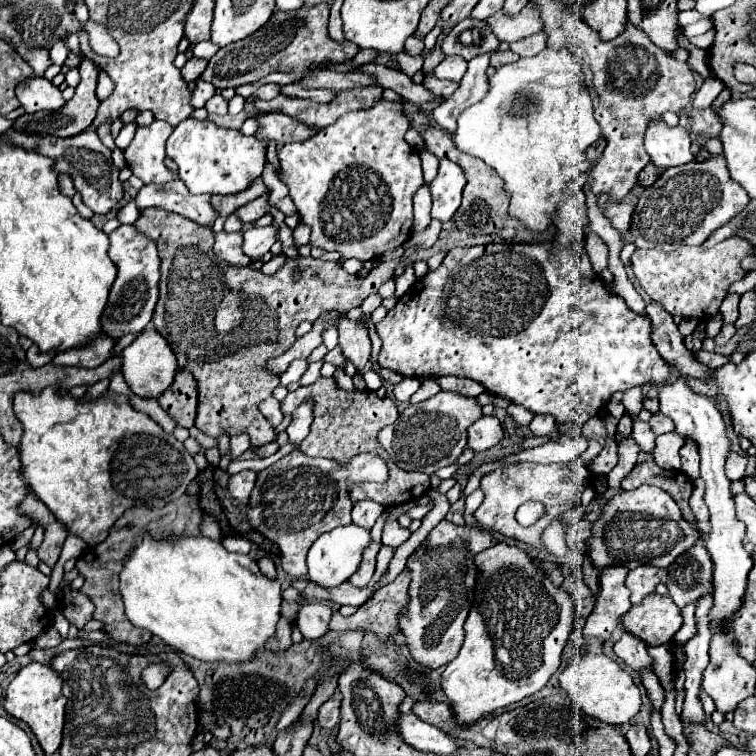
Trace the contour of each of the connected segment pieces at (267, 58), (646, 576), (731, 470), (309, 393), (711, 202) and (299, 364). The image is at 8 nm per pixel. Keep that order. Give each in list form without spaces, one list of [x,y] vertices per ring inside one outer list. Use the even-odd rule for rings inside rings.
[[[329,4],[305,6],[297,12],[275,10],[265,28],[259,28],[257,32],[253,32],[253,36],[247,36],[237,44],[227,44],[225,48],[221,48],[209,60],[201,78],[205,82],[211,82],[215,88],[223,90],[261,80],[271,72],[303,72],[329,62],[337,64],[351,60],[359,52],[359,46],[353,42],[329,40],[327,20],[329,20]]]
[[[639,566],[639,568],[633,568],[629,574],[627,574],[627,588],[631,590],[631,604],[641,604],[641,600],[655,592],[655,586],[661,582],[663,578],[663,572],[659,568],[653,568],[653,566]]]
[[[735,452],[729,454],[729,458],[727,458],[727,462],[725,462],[725,464],[727,464],[727,466],[725,466],[725,470],[727,470],[725,474],[729,476],[729,480],[739,480],[739,468],[743,470],[743,468],[745,468],[745,462],[747,462],[747,460],[741,458],[739,454],[735,454]]]
[[[319,378],[315,384],[311,386],[299,386],[295,392],[289,392],[283,400],[281,400],[281,412],[283,414],[291,414],[303,400],[313,398],[315,400],[315,420],[311,424],[311,432],[309,436],[301,442],[299,450],[305,456],[321,456],[321,458],[333,458],[337,462],[347,462],[357,454],[363,452],[371,452],[371,454],[381,454],[387,456],[387,452],[377,444],[377,432],[383,426],[389,426],[397,420],[399,412],[397,412],[397,404],[393,402],[393,398],[377,398],[375,392],[365,390],[365,392],[345,392],[341,390],[333,378]]]
[[[711,156],[705,162],[689,162],[689,164],[673,166],[669,170],[665,170],[665,174],[653,186],[645,188],[645,192],[641,194],[641,198],[635,206],[629,232],[631,232],[633,244],[637,248],[669,248],[669,250],[675,250],[675,240],[683,242],[683,244],[699,246],[711,236],[713,230],[721,228],[735,214],[739,214],[747,206],[747,202],[749,202],[747,192],[741,188],[741,184],[731,180],[723,156]]]
[[[306,359],[293,360],[293,362],[289,364],[289,368],[281,374],[281,384],[287,386],[287,384],[291,384],[293,380],[301,380],[301,376],[307,370],[308,365],[309,362]]]

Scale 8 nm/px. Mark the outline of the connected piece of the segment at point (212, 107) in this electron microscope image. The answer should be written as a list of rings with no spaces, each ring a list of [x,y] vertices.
[[[215,94],[213,98],[207,100],[205,108],[209,114],[227,114],[227,100],[221,94]]]

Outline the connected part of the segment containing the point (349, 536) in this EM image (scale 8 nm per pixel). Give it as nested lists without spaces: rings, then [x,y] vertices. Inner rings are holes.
[[[355,524],[333,528],[333,530],[325,532],[323,536],[319,536],[315,540],[315,544],[311,546],[311,550],[307,554],[307,566],[309,566],[307,576],[309,576],[309,580],[323,586],[323,588],[335,588],[335,586],[343,584],[345,580],[349,580],[349,576],[357,570],[357,566],[361,562],[361,552],[369,544],[369,540],[371,540],[369,530],[359,528]]]

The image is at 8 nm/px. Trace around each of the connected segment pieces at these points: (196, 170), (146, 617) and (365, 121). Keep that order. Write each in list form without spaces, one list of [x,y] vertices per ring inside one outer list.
[[[185,120],[169,136],[167,156],[179,166],[179,178],[193,194],[231,196],[243,192],[263,174],[267,144],[255,136],[243,136],[241,130],[221,128],[211,120]]]
[[[145,534],[143,542],[129,552],[125,566],[119,572],[119,592],[125,604],[125,614],[133,626],[145,628],[175,650],[205,662],[247,662],[259,648],[263,648],[267,638],[275,634],[281,610],[281,586],[277,580],[265,578],[257,562],[249,556],[227,552],[221,542],[205,536],[165,540]]]
[[[381,100],[369,110],[349,112],[349,114],[341,116],[337,120],[337,124],[331,124],[331,126],[323,128],[317,136],[305,140],[305,142],[289,142],[279,150],[279,162],[281,162],[281,168],[283,168],[283,178],[281,180],[289,188],[289,196],[291,196],[291,200],[293,200],[297,212],[299,212],[301,222],[311,228],[311,240],[309,240],[311,246],[319,246],[319,248],[325,248],[325,250],[337,250],[343,260],[347,260],[347,258],[377,260],[383,252],[387,252],[391,248],[397,248],[397,246],[405,244],[409,240],[411,228],[413,228],[413,196],[415,196],[417,188],[421,188],[421,184],[423,184],[423,170],[421,170],[419,154],[403,138],[407,128],[409,128],[409,120],[403,114],[403,104]]]

